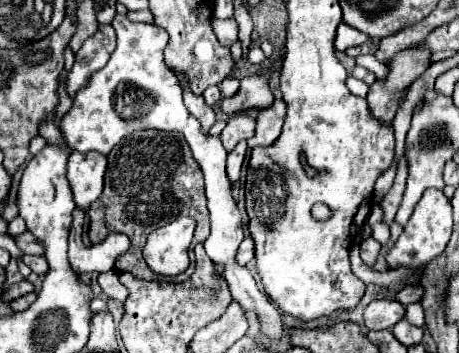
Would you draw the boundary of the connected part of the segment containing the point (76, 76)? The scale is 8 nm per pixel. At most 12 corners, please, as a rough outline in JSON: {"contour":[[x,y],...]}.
{"contour":[[99,25],[75,55],[65,89],[71,99],[115,49],[111,25]]}

